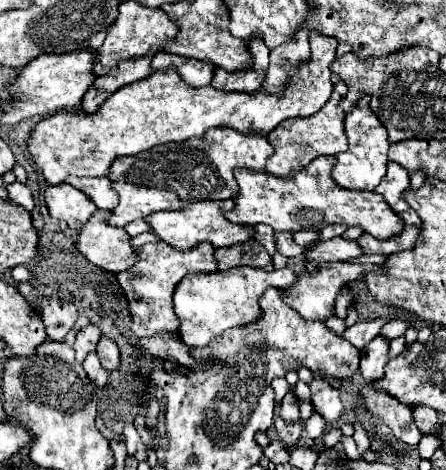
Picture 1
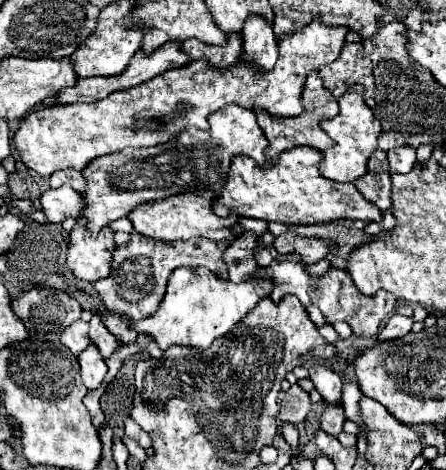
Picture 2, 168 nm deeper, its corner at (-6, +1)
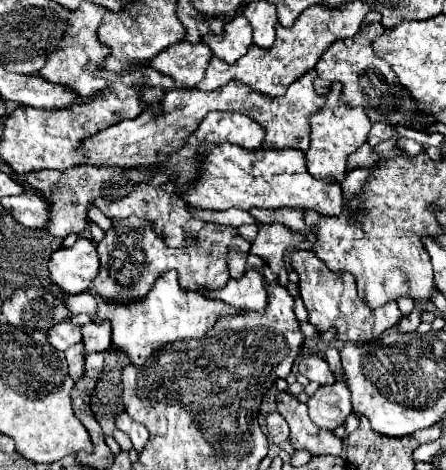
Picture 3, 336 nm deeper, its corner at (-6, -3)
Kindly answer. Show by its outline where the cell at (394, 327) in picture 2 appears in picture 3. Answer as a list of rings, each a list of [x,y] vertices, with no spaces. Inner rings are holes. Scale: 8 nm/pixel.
[[[416,307],[410,315],[406,315],[406,317],[402,317],[402,321],[398,323],[398,331],[402,331],[402,333],[412,333],[412,331],[416,331],[416,327],[420,325],[420,307]]]

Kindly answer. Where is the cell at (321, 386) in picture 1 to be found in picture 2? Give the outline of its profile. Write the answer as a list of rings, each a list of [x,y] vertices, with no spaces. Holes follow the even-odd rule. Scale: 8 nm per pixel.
[[[312,363],[308,367],[310,371],[310,379],[312,383],[316,385],[316,391],[328,401],[328,403],[336,403],[340,401],[340,395],[342,395],[342,379],[336,371],[324,367],[324,365],[318,365],[318,363]]]

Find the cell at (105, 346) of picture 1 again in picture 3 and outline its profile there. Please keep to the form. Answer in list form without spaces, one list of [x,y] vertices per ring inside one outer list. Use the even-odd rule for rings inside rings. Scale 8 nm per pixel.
[[[168,271],[162,277],[158,277],[154,287],[142,301],[122,305],[122,303],[108,303],[104,299],[98,299],[98,311],[100,317],[108,319],[112,325],[108,321],[92,321],[82,327],[82,341],[86,353],[112,349],[112,337],[114,337],[114,347],[124,351],[130,357],[132,365],[142,365],[154,351],[174,341],[202,339],[208,331],[212,331],[216,319],[240,313],[218,299],[206,297],[200,291],[184,289],[178,283],[176,271]]]

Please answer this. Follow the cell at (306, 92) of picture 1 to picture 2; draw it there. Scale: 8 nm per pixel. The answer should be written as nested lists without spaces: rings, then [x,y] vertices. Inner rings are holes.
[[[314,17],[314,21],[310,21],[310,25],[302,27],[300,31],[290,33],[290,35],[280,35],[280,57],[278,57],[278,61],[276,61],[276,65],[270,73],[254,73],[254,69],[246,69],[244,61],[238,61],[232,69],[226,69],[226,71],[214,69],[206,61],[192,61],[186,67],[178,67],[178,69],[170,69],[166,73],[160,73],[158,77],[154,77],[150,81],[144,81],[142,85],[136,85],[136,87],[130,87],[130,89],[124,89],[124,91],[114,91],[108,97],[104,97],[102,101],[96,101],[96,103],[90,103],[90,105],[72,103],[72,105],[52,105],[52,107],[30,111],[18,123],[18,131],[16,131],[12,141],[14,141],[14,145],[20,153],[20,161],[28,169],[36,171],[38,175],[50,177],[52,173],[56,173],[60,169],[68,169],[68,167],[82,171],[94,157],[108,155],[108,153],[120,151],[124,147],[158,145],[162,141],[168,141],[168,139],[176,137],[188,125],[194,125],[198,129],[208,129],[208,121],[206,121],[208,115],[222,109],[228,103],[236,103],[236,105],[246,107],[246,109],[262,107],[274,117],[294,117],[294,115],[302,113],[302,89],[304,89],[304,81],[306,81],[308,73],[318,71],[322,65],[328,65],[338,57],[338,53],[342,51],[344,43],[346,43],[344,39],[346,39],[348,31],[350,29],[346,29],[342,25],[340,27],[324,25],[318,17]],[[180,101],[190,105],[190,111],[184,117],[176,117],[176,107],[178,107]],[[154,117],[164,121],[158,131],[150,131],[150,129],[132,131],[130,129],[136,121],[154,119]]]

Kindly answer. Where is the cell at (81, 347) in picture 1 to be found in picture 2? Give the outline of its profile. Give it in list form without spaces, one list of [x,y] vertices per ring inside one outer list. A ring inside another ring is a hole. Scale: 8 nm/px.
[[[74,321],[74,325],[68,325],[62,333],[60,333],[60,343],[66,345],[74,355],[78,355],[82,349],[86,349],[90,345],[90,337],[88,337],[88,323]]]

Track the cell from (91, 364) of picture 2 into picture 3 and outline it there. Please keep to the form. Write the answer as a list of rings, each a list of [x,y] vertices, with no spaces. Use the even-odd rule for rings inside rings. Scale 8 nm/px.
[[[78,343],[78,345],[70,347],[70,349],[66,349],[64,355],[66,355],[66,361],[68,361],[70,377],[74,377],[74,381],[82,379],[82,375],[84,375],[84,357],[86,357],[84,355],[84,345]]]

